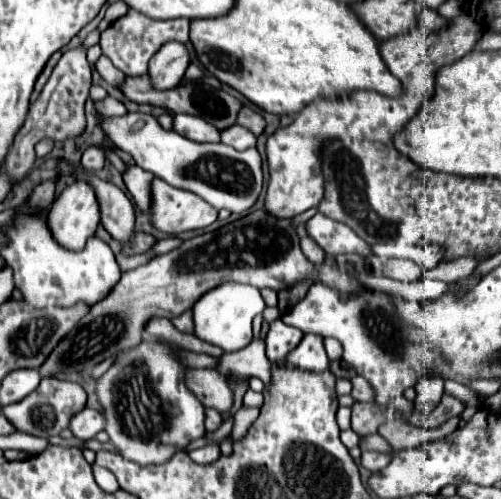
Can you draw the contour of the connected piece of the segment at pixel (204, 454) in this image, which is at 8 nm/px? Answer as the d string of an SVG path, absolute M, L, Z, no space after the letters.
M207 445L207 447L201 447L201 449L189 451L189 459L193 463L199 463L199 465L205 465L209 461L215 463L215 459L219 459L219 457L221 457L221 451L219 451L217 445Z

